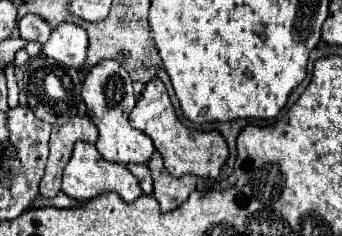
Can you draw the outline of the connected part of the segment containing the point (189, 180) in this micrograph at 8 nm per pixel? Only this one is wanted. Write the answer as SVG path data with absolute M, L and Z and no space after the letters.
M157 151L151 155L149 169L151 169L151 177L153 177L153 197L159 201L161 213L177 209L189 197L189 193L195 189L197 177L193 177L193 175L183 175L179 179L171 177L163 169L163 159Z

